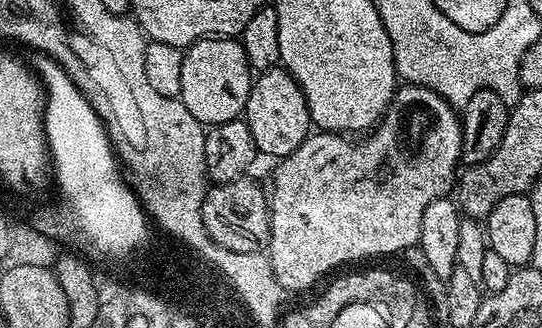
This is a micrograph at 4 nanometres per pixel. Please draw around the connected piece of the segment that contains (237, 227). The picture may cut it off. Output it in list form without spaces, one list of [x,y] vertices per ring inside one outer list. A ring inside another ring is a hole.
[[[240,179],[224,185],[212,184],[203,197],[203,223],[214,245],[237,252],[258,253],[271,237],[269,197],[255,181]]]

